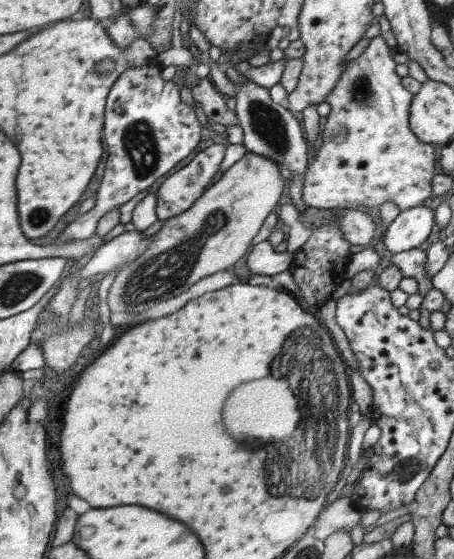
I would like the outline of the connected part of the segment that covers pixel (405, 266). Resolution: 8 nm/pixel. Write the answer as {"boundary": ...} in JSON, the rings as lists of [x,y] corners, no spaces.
{"boundary":[[[412,248],[403,252],[393,254],[391,263],[403,277],[415,277],[419,283],[418,294],[424,298],[427,292],[433,288],[432,278],[426,273],[425,262],[427,251],[420,248]]]}

